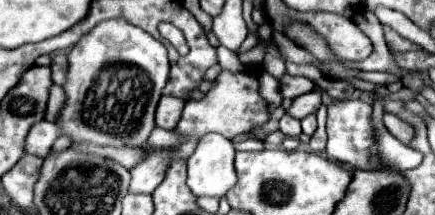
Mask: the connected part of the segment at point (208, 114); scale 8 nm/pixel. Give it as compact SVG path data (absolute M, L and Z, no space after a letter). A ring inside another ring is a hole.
M223 70L219 74L219 78L213 82L213 88L201 98L201 100L189 100L185 104L183 116L179 120L179 126L175 128L175 132L179 136L183 136L183 142L175 148L175 154L179 154L179 158L187 160L199 138L203 138L209 132L217 132L223 134L225 138L233 140L239 134L251 132L255 126L265 124L271 118L269 114L269 104L259 96L259 82L255 74L247 74L247 72L227 72Z

